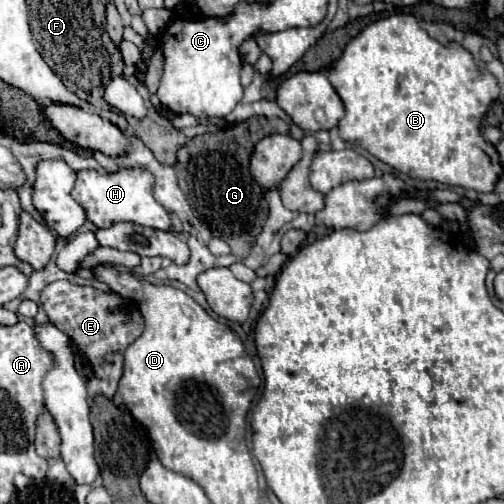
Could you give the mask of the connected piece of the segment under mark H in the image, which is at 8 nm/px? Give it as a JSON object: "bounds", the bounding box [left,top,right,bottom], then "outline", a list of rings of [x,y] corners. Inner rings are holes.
{"bounds":[73,167,171,231],"outline":[[[121,167],[119,171],[105,173],[105,175],[93,169],[83,169],[77,173],[73,197],[85,207],[89,221],[99,229],[107,229],[115,223],[131,221],[131,223],[151,227],[157,231],[169,231],[171,229],[169,213],[155,199],[153,185],[155,185],[153,173],[143,167]]]}

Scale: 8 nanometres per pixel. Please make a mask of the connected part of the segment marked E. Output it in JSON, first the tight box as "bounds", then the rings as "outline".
{"bounds":[41,281,143,399],"outline":[[[53,281],[53,283],[49,283],[41,291],[41,305],[43,305],[49,321],[55,327],[59,327],[61,331],[65,331],[65,335],[69,335],[71,343],[79,349],[79,353],[91,363],[93,377],[87,381],[89,397],[93,399],[97,395],[105,395],[107,399],[113,399],[113,395],[117,391],[119,375],[123,373],[123,351],[127,349],[127,345],[131,345],[143,333],[143,317],[141,317],[141,313],[127,299],[121,299],[121,295],[117,295],[113,291],[111,293],[103,293],[103,291],[93,289],[93,287],[77,285],[77,283],[71,283],[71,281]]]}

